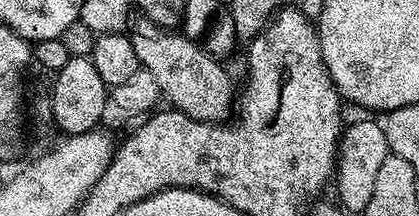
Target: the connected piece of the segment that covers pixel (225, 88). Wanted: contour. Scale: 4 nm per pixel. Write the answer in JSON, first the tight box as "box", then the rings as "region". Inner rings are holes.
{"box":[128,16,236,123],"region":[[[145,16],[135,17],[128,33],[132,40],[132,48],[136,48],[141,69],[156,76],[156,84],[160,84],[163,99],[173,109],[201,122],[225,123],[229,119],[226,117],[229,116],[230,109],[233,106],[235,109],[236,106],[236,86],[234,90],[234,82],[219,59],[203,50],[199,43],[185,34],[158,26]]]}

